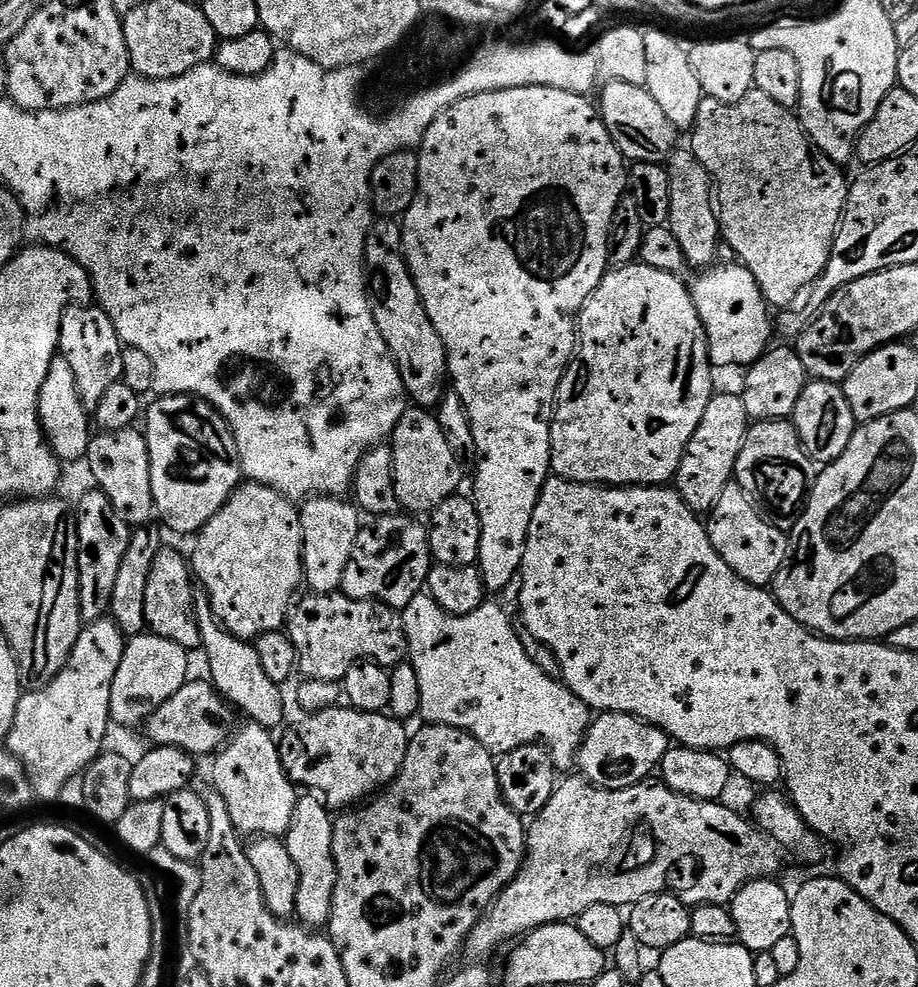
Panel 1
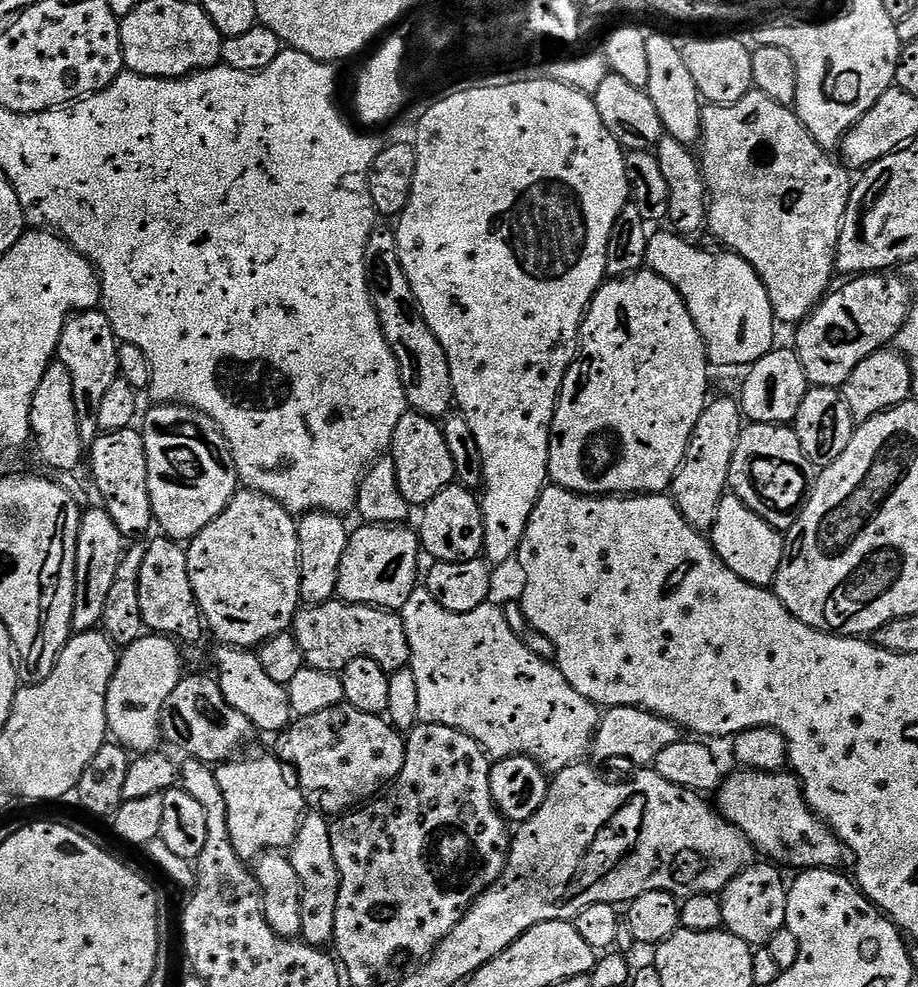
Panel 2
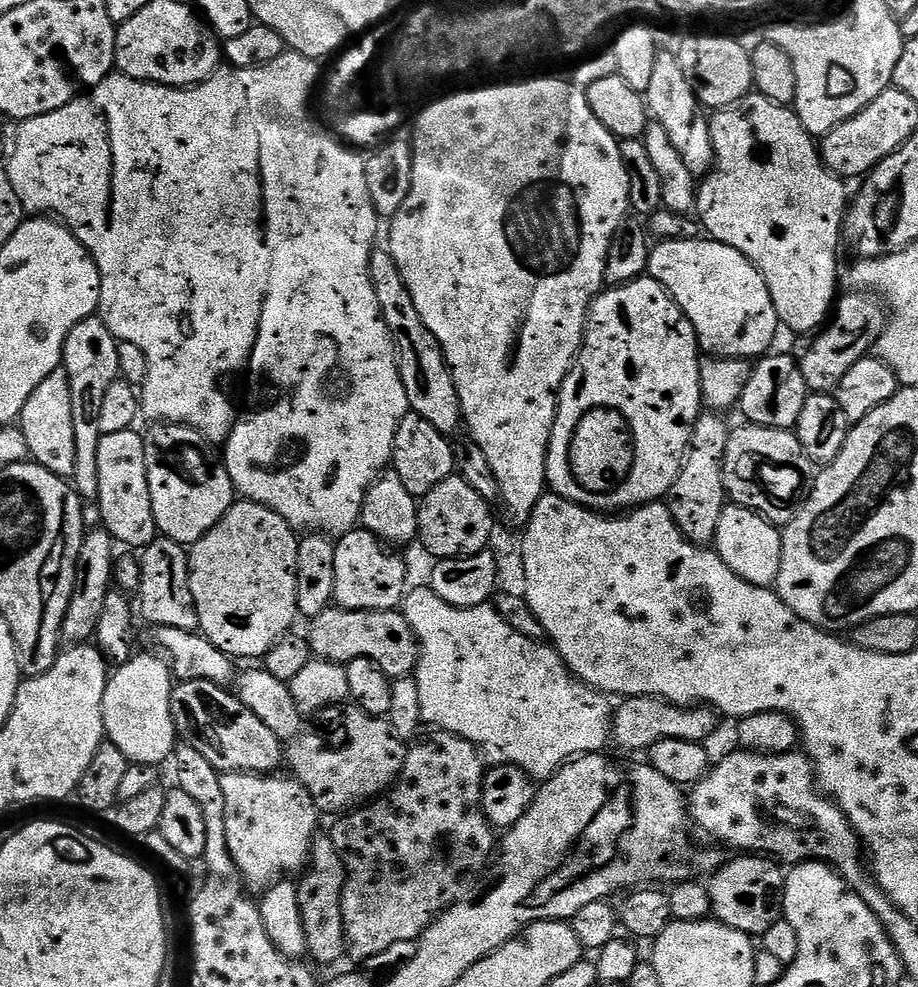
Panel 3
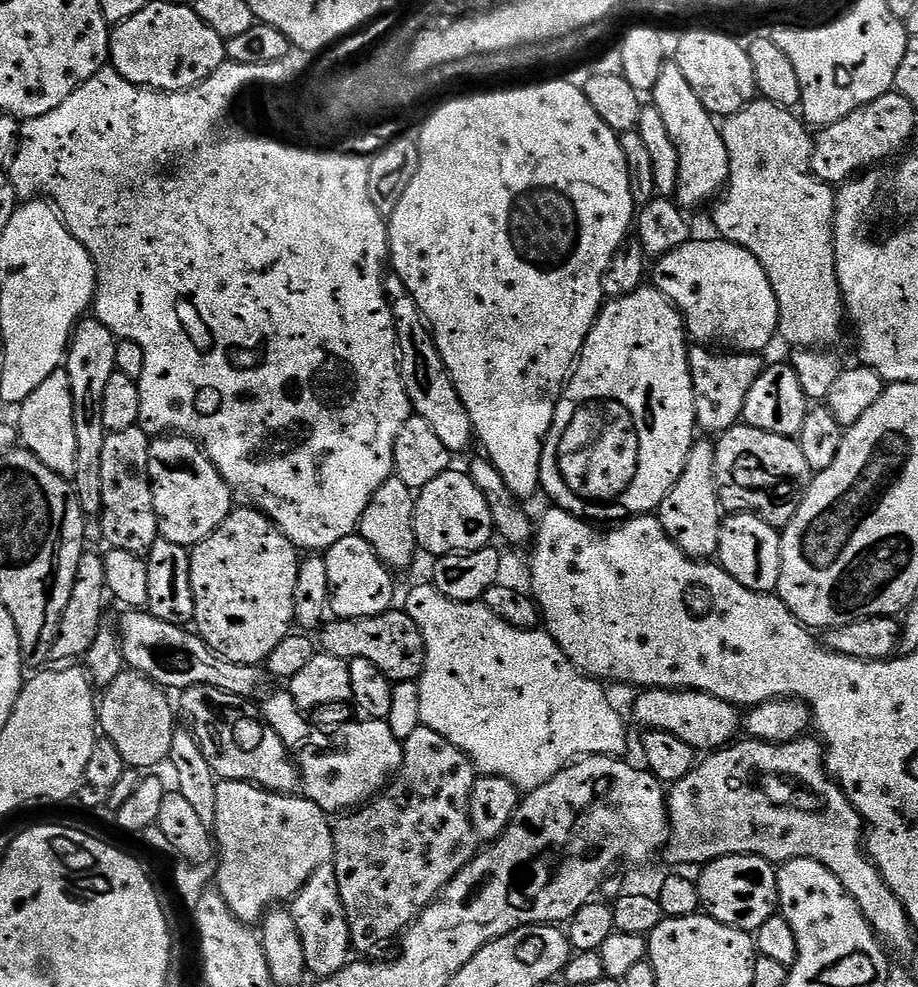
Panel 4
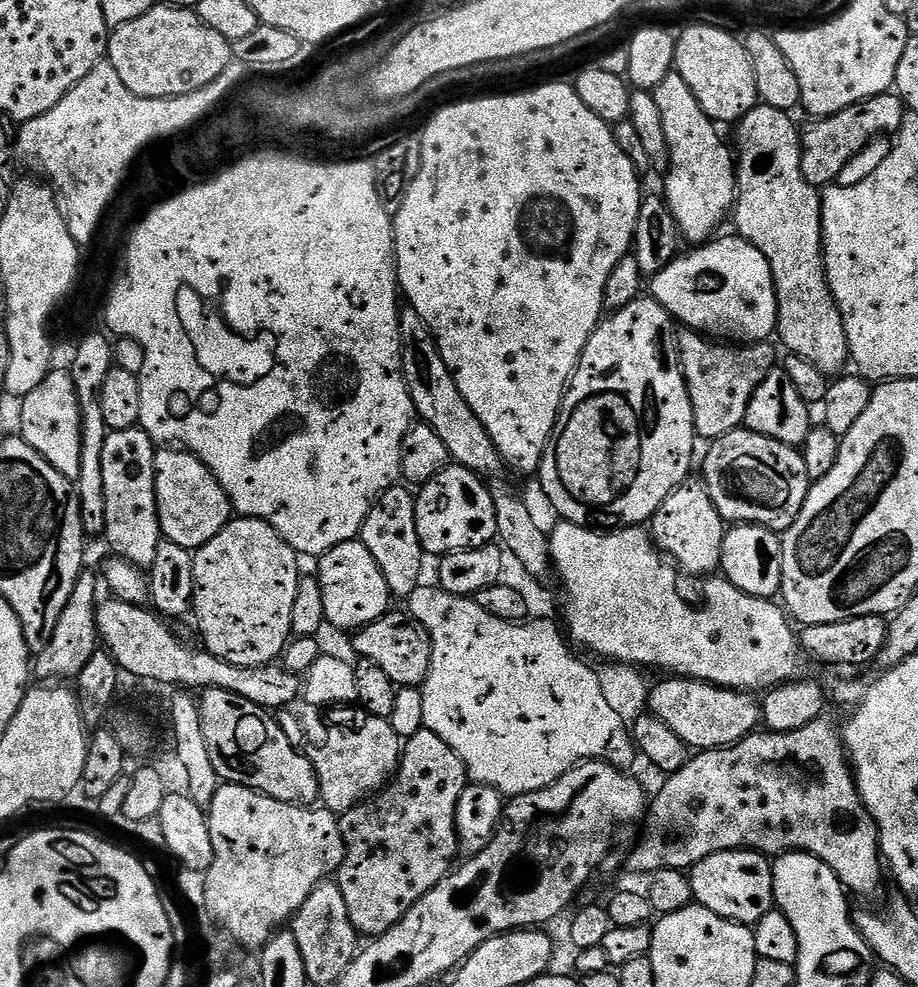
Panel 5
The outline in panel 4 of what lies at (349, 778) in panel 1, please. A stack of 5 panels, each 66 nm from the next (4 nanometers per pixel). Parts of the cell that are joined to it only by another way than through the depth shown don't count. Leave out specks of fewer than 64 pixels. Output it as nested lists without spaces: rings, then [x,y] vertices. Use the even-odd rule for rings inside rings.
[[[360,718],[357,724],[346,725],[344,732],[334,733],[332,740],[336,743],[333,748],[315,748],[314,743],[308,742],[298,752],[303,795],[316,803],[325,814],[344,814],[373,799],[388,787],[404,761],[404,745],[394,738],[394,730],[390,730],[387,720]]]

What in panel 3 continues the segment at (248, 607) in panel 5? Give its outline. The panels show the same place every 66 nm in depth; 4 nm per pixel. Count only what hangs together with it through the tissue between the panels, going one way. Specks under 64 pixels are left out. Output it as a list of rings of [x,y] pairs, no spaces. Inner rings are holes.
[[[237,499],[232,507],[228,509],[220,521],[211,528],[197,544],[191,545],[188,553],[188,569],[190,570],[190,594],[194,594],[194,606],[198,610],[198,622],[200,623],[199,631],[222,654],[240,660],[259,661],[263,656],[278,643],[282,637],[289,635],[293,631],[292,623],[298,620],[296,610],[296,567],[298,566],[298,546],[300,540],[294,529],[288,525],[286,518],[282,518],[274,510],[262,506],[253,500]]]

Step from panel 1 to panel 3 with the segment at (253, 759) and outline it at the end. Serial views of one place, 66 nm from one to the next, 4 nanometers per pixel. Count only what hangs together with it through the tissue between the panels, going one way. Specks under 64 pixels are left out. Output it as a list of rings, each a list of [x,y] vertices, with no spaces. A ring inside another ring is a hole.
[[[250,772],[221,775],[226,798],[226,846],[230,846],[236,871],[249,889],[267,890],[292,874],[288,872],[299,873],[309,863],[312,842],[318,835],[318,809],[299,782],[287,779],[283,780],[280,774]]]

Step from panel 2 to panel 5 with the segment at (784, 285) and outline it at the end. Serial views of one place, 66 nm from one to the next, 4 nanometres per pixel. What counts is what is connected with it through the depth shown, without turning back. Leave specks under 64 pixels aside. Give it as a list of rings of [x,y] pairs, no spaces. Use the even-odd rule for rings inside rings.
[[[757,103],[754,110],[750,110],[738,121],[735,147],[740,147],[741,152],[738,152],[736,160],[735,231],[742,239],[751,240],[754,246],[758,246],[758,250],[766,254],[766,262],[770,262],[776,287],[776,332],[781,342],[789,348],[787,351],[791,355],[806,358],[806,362],[814,362],[814,366],[818,366],[825,376],[836,378],[850,364],[846,326],[842,322],[842,314],[834,302],[834,294],[824,273],[821,193],[817,185],[806,182],[802,174],[802,132],[799,127],[796,129],[792,118],[789,113],[774,110],[774,106]]]

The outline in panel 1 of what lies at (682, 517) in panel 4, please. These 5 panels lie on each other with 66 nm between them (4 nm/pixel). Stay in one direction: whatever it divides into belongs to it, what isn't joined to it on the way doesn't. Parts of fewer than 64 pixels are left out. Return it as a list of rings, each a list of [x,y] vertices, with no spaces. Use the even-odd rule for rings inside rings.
[[[717,391],[698,422],[698,430],[690,438],[682,454],[682,462],[676,471],[674,487],[686,506],[697,514],[711,513],[712,507],[722,498],[722,490],[733,483],[738,454],[742,454],[748,441],[750,417],[744,405],[743,395]]]

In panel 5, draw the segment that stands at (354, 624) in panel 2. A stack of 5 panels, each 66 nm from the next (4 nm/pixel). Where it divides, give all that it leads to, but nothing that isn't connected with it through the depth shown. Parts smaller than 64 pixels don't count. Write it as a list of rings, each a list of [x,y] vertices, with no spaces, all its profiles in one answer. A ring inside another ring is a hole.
[[[389,610],[382,618],[370,622],[355,633],[352,644],[356,647],[356,656],[361,660],[375,662],[397,686],[415,688],[423,685],[430,670],[432,643],[430,634],[407,611]]]

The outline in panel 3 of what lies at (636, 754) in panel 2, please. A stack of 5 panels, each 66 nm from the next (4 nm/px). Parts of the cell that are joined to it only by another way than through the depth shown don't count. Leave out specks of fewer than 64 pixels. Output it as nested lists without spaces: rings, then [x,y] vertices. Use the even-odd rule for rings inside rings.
[[[629,696],[621,699],[619,704],[612,717],[612,740],[628,752],[647,753],[659,740],[685,740],[699,744],[707,741],[718,721],[717,713],[707,706],[667,704],[657,696]]]

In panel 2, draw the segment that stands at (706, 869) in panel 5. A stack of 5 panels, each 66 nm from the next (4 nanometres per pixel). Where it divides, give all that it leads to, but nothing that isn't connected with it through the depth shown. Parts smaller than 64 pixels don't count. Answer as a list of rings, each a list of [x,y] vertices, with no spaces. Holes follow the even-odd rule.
[[[760,863],[737,874],[719,893],[723,927],[753,946],[767,946],[770,938],[786,927],[788,884],[780,877],[781,869],[775,863]]]

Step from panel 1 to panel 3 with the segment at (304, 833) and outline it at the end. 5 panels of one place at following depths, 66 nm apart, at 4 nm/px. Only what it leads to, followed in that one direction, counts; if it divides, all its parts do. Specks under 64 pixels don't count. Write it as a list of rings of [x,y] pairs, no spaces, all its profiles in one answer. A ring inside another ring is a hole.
[[[320,834],[313,840],[310,863],[300,878],[298,906],[302,912],[302,926],[306,930],[308,956],[316,959],[320,964],[336,964],[346,956],[344,915],[342,914],[344,863],[334,846],[331,835]]]

